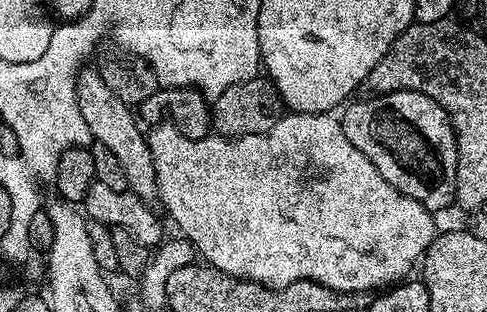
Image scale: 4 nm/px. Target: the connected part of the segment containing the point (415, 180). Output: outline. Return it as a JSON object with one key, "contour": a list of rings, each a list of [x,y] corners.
{"contour":[[[396,90],[379,96],[370,94],[365,98],[367,100],[347,103],[346,113],[341,113],[342,129],[348,134],[348,142],[380,170],[384,182],[420,202],[430,213],[438,214],[441,208],[453,205],[458,147],[450,115],[428,98],[428,94],[412,90]]]}

